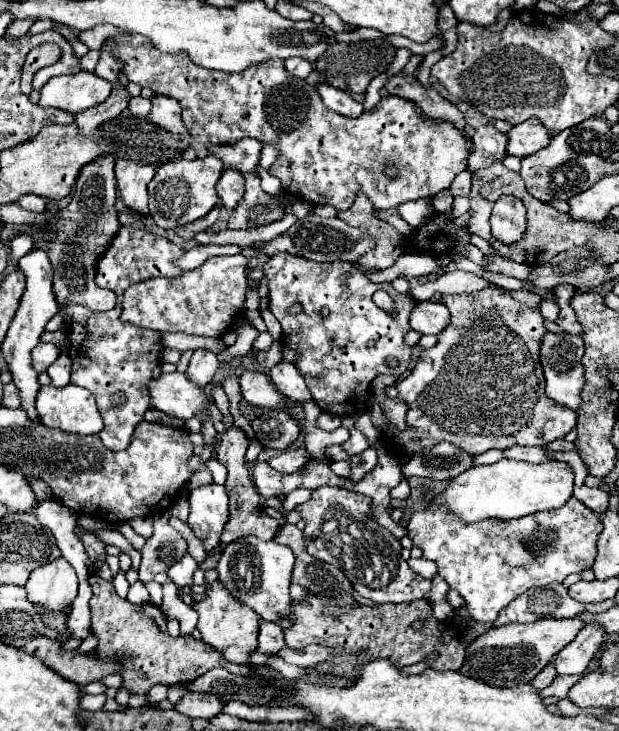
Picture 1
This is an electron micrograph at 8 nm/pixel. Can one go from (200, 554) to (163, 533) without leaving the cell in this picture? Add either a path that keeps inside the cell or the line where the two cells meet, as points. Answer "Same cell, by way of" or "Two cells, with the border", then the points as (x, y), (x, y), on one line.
Two cells, with the border (171, 517), (171, 519), (169, 520), (170, 525), (174, 527), (176, 531), (179, 531), (182, 534), (182, 537), (186, 540), (188, 553)

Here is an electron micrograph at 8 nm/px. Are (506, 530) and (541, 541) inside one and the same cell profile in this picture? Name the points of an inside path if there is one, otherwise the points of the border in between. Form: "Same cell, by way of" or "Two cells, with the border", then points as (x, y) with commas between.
Same cell, by way of (525, 533)

